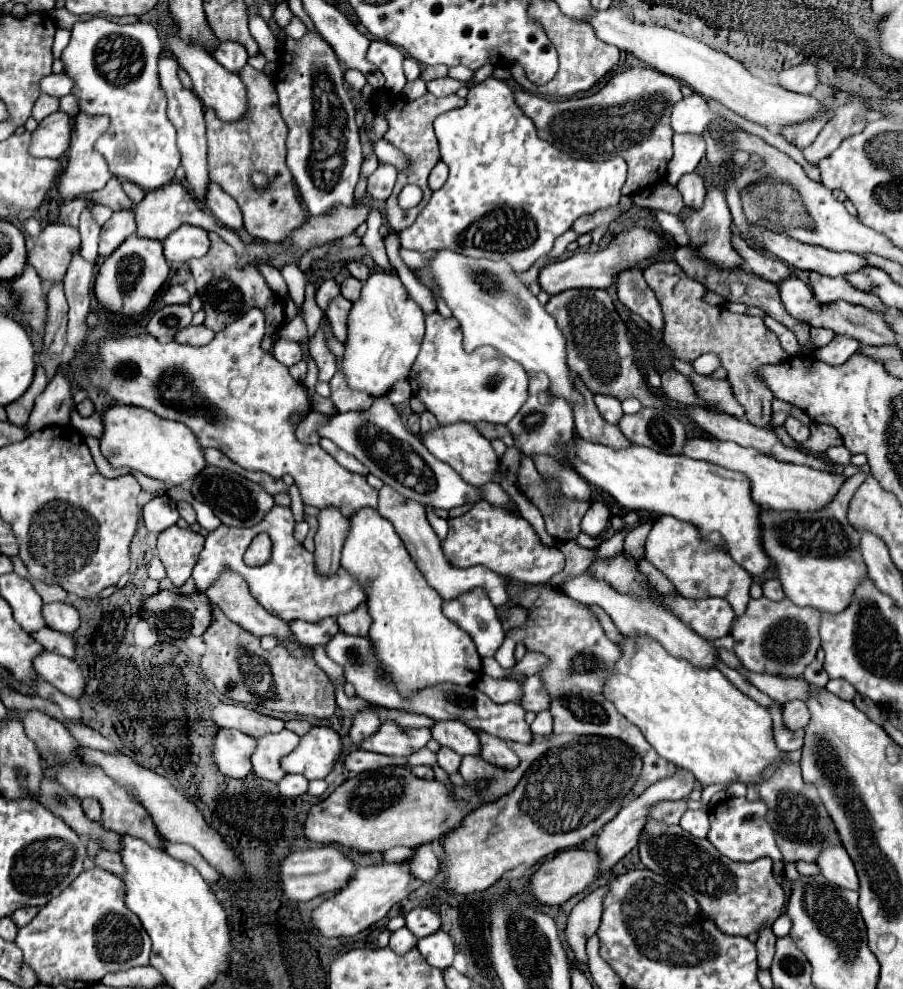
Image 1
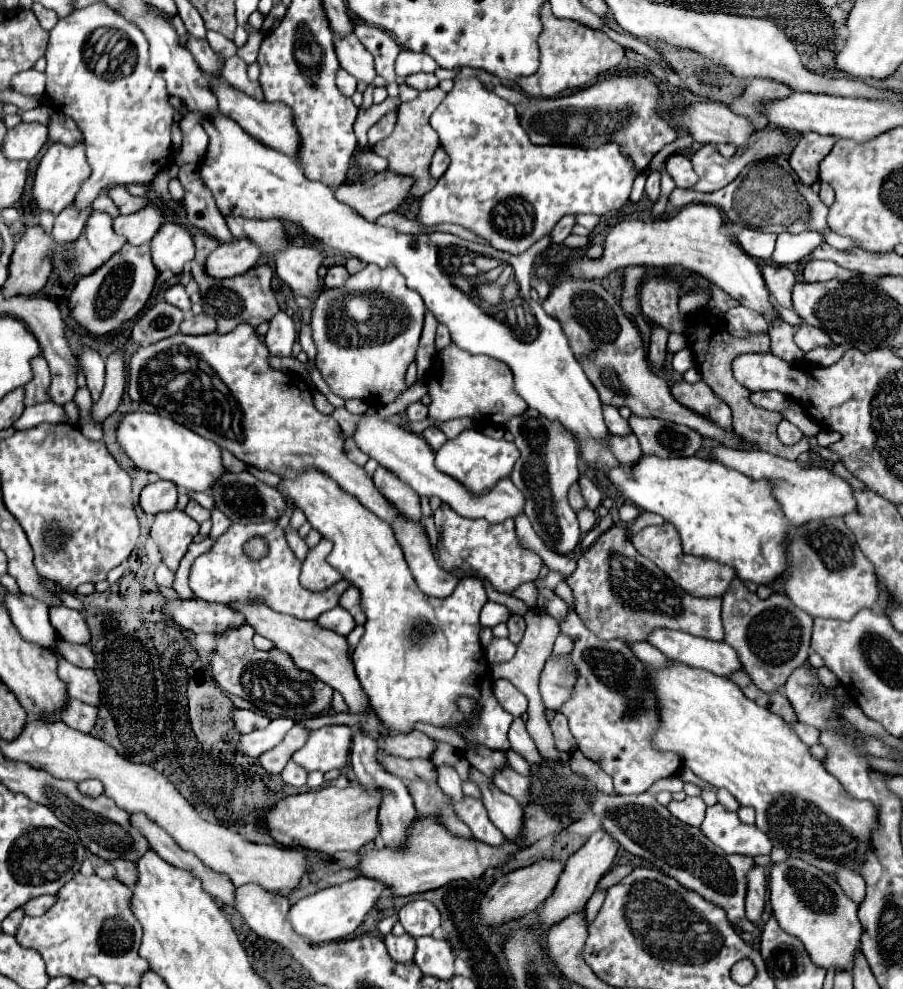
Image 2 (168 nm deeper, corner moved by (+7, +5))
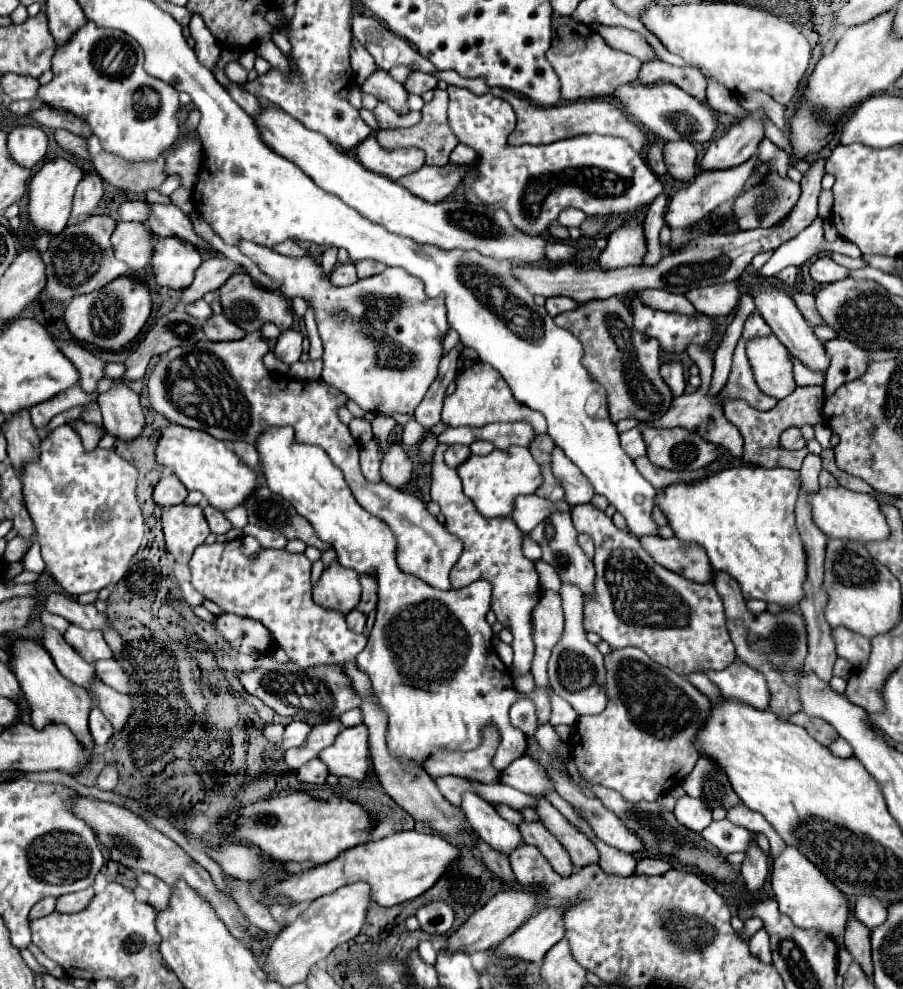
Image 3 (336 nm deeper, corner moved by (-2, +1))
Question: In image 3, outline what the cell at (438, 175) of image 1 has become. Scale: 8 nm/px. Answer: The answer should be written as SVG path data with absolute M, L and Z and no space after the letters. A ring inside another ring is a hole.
M459 144L453 152L451 152L451 162L455 164L471 164L473 160L477 158L477 152L471 148L471 146L465 146L465 144Z

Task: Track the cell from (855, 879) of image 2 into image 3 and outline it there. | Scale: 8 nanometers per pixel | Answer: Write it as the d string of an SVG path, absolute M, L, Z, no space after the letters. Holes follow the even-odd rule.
M859 896L855 904L855 918L861 920L867 928L877 928L885 922L887 916L887 906L883 906L877 898L873 896Z

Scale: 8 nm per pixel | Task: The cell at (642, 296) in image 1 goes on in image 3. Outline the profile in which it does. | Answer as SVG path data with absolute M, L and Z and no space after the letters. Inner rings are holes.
M667 362L661 366L661 378L663 382L671 388L675 396L681 396L685 392L685 376L683 376L683 366L679 362Z

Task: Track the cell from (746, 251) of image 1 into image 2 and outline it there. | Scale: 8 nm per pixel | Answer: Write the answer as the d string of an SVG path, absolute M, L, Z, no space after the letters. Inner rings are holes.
M762 264L760 270L764 276L766 288L776 298L776 302L784 308L792 308L790 288L796 282L792 270L788 266L778 266L778 264Z

